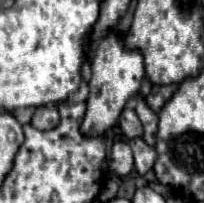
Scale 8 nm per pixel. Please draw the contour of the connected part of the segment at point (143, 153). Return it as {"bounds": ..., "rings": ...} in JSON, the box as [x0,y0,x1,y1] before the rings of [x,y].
{"bounds":[128,138,156,174],"rings":[[[132,138],[132,140],[128,140],[128,144],[132,146],[134,166],[136,166],[138,174],[146,174],[148,170],[152,170],[154,162],[156,162],[156,150],[152,146],[148,146],[142,138]]]}

